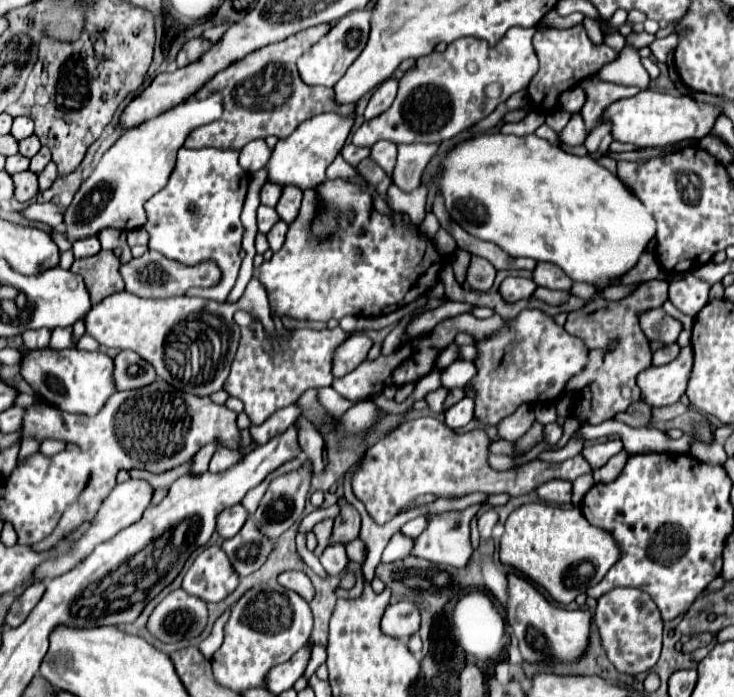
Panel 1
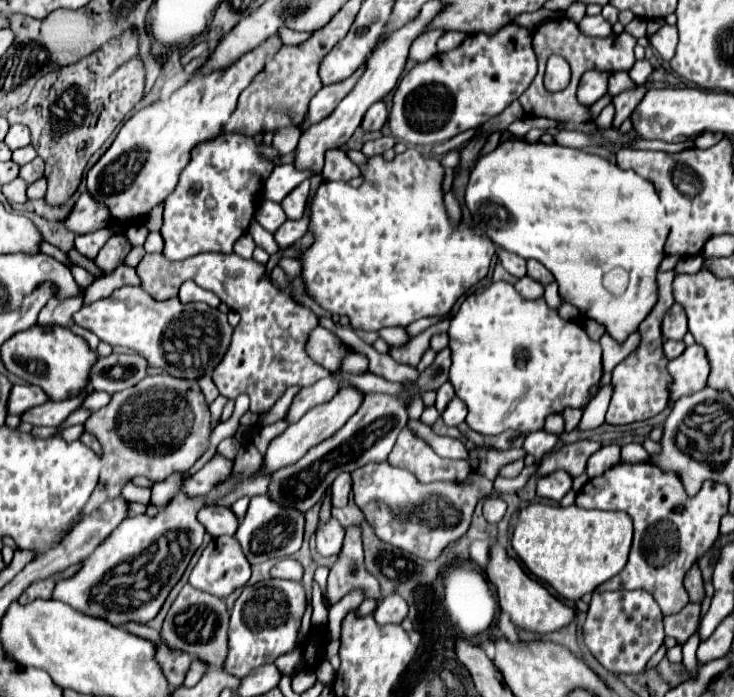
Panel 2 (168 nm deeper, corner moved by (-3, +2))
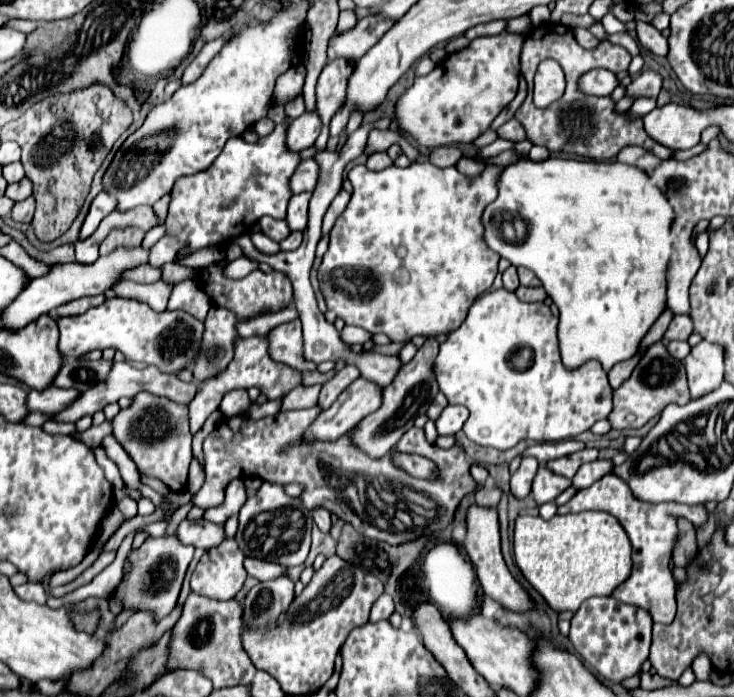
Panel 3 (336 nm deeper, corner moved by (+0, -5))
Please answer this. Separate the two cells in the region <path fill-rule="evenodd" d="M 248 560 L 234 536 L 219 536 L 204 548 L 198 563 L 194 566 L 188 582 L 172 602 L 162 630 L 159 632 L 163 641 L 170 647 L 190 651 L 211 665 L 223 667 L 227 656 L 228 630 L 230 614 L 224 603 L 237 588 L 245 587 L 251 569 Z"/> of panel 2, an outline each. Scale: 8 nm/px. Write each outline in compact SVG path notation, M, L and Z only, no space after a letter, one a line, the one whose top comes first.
M219 536L204 548L198 563L190 573L188 582L193 588L208 592L217 598L226 599L237 588L245 587L251 576L250 565L248 560L245 560L240 543L234 536Z
M187 583L172 602L162 630L159 632L163 641L170 647L190 651L211 665L223 667L227 656L228 630L230 614L224 599L217 598L208 592L202 592Z

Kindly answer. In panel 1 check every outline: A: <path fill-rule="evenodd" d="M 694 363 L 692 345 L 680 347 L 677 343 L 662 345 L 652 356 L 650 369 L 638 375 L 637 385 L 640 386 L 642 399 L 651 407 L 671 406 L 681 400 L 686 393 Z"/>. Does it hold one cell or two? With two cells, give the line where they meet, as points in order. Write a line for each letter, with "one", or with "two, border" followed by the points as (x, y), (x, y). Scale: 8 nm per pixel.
A: two, border (681, 348), (676, 356), (667, 363), (651, 365)

